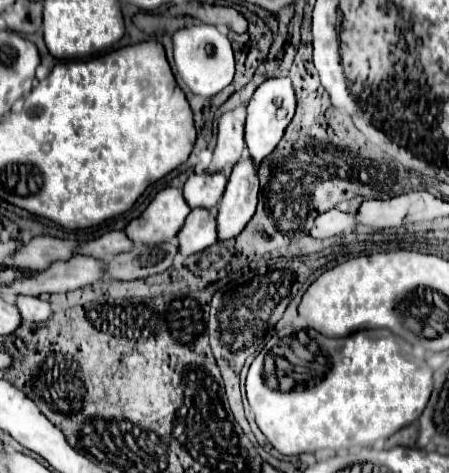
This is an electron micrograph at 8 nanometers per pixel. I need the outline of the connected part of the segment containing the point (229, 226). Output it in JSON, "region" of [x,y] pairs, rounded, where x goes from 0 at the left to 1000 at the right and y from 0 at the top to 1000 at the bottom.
{"region":[[[541,330],[514,372],[510,389],[501,397],[488,448],[483,448],[483,507],[514,507],[523,503],[550,469],[568,452],[577,414],[577,376],[572,376],[572,351],[555,342],[555,330]]]}

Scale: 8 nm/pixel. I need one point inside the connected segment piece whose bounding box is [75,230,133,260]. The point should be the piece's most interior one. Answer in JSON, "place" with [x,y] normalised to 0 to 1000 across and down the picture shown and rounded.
{"place":[247,514]}

